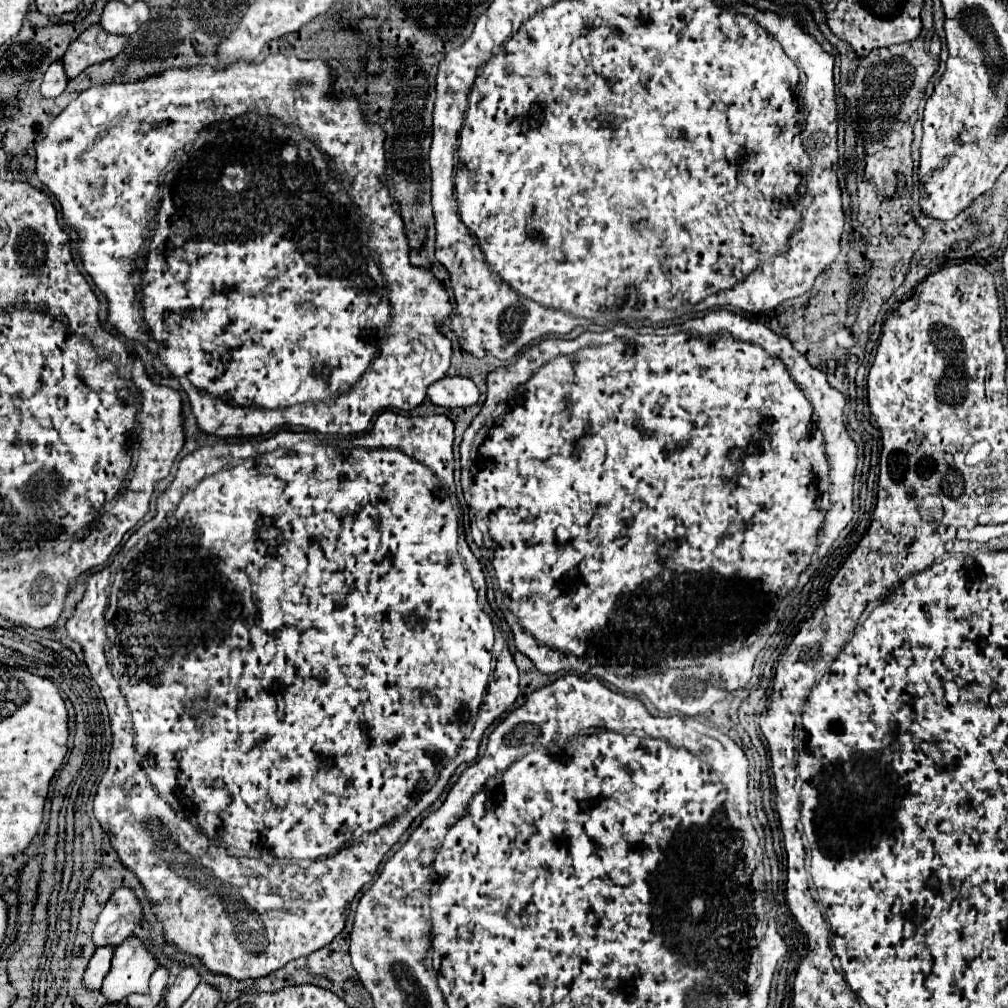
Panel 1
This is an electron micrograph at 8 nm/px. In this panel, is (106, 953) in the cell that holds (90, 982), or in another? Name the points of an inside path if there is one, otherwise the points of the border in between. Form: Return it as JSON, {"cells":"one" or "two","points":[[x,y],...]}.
{"cells":"one","points":[[96,968]]}

